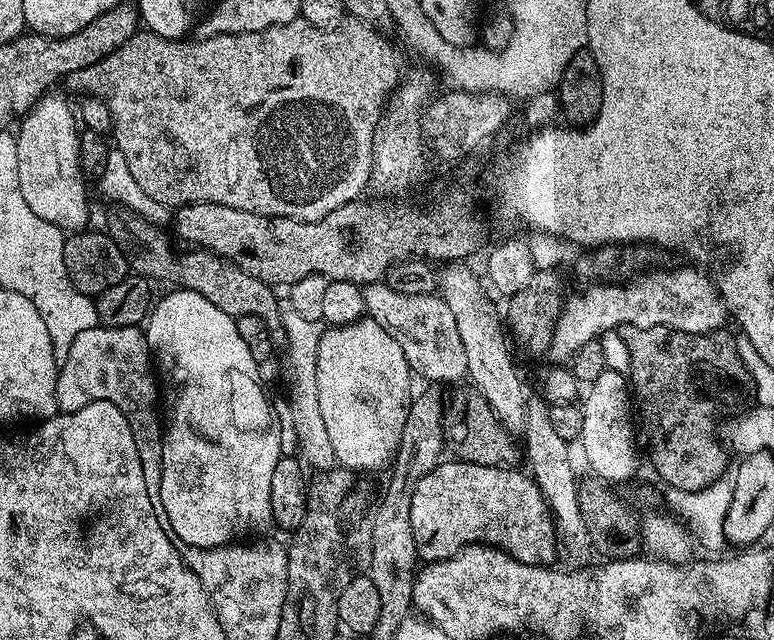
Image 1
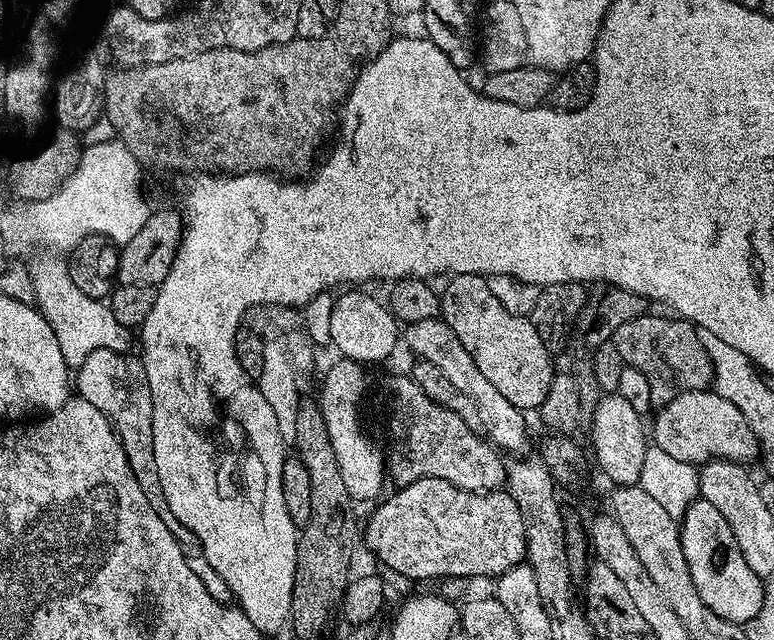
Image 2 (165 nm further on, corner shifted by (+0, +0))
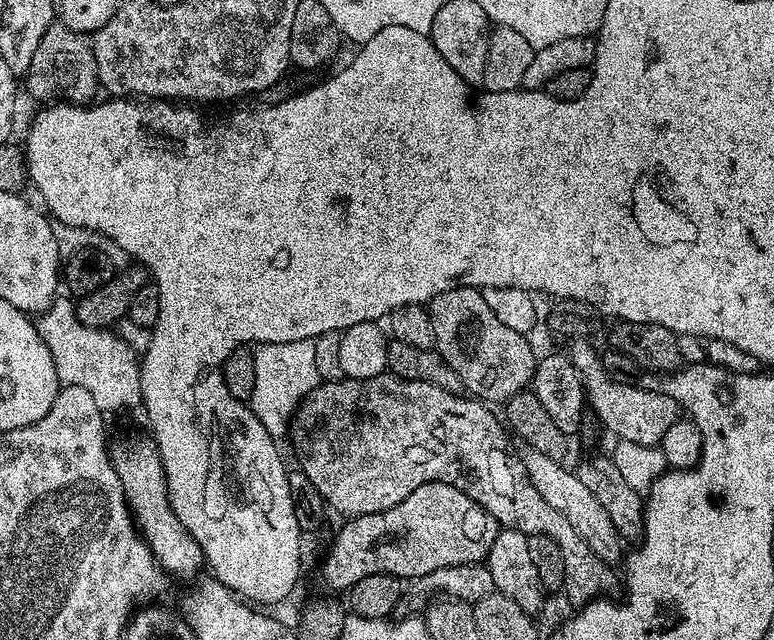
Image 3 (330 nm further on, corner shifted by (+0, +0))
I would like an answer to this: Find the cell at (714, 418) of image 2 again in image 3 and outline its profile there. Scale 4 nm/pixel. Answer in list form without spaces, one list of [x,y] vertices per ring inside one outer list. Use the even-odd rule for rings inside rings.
[[[576,338],[571,341],[572,349],[570,355],[578,374],[582,378],[584,395],[597,418],[604,423],[604,428],[608,432],[616,435],[617,441],[638,442],[642,446],[651,448],[659,445],[660,439],[668,432],[669,428],[676,423],[678,413],[676,413],[676,400],[664,390],[648,392],[640,388],[635,383],[620,384],[608,376],[608,371],[603,366],[601,353],[595,352],[588,345],[589,341],[584,338]]]

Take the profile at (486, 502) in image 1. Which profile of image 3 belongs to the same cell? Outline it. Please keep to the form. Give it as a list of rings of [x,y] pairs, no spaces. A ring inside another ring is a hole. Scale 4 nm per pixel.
[[[423,484],[409,494],[401,504],[378,514],[351,517],[340,528],[340,533],[332,540],[328,553],[324,556],[324,565],[320,568],[320,576],[324,584],[334,591],[343,593],[352,588],[354,582],[362,578],[370,578],[370,574],[385,572],[391,576],[419,578],[446,566],[459,564],[478,564],[487,561],[490,546],[494,546],[494,538],[501,527],[488,511],[478,502],[466,498],[462,490],[454,490],[454,486],[445,484]]]

